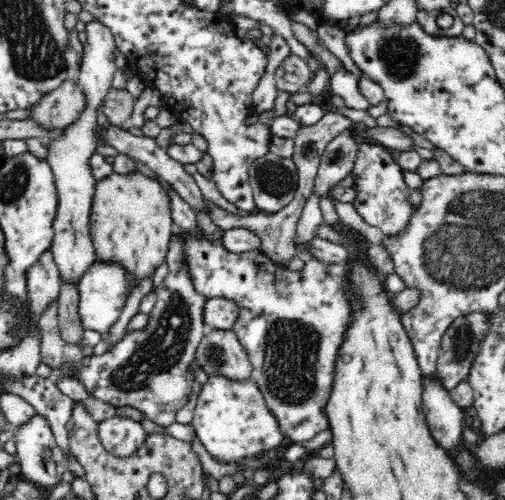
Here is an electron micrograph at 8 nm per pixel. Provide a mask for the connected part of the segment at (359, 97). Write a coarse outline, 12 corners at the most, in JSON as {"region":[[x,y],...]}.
{"region":[[344,65],[328,84],[346,107],[365,110],[370,104],[360,91],[360,76]]}

